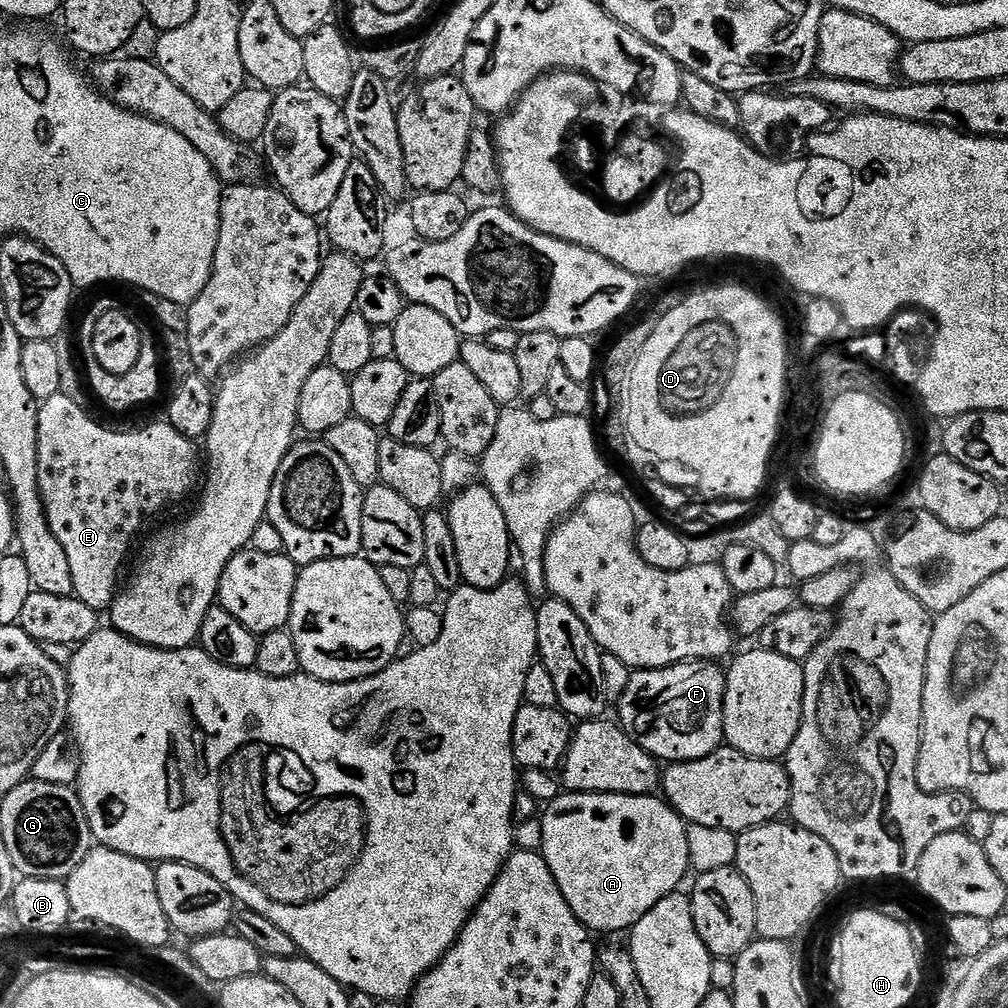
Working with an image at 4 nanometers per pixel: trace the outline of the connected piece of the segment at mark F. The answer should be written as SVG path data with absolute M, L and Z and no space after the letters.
M689 660L668 668L649 668L631 673L629 685L621 694L618 723L625 734L642 750L660 762L683 762L706 758L725 743L724 739L724 686L726 672L719 663L710 660Z

